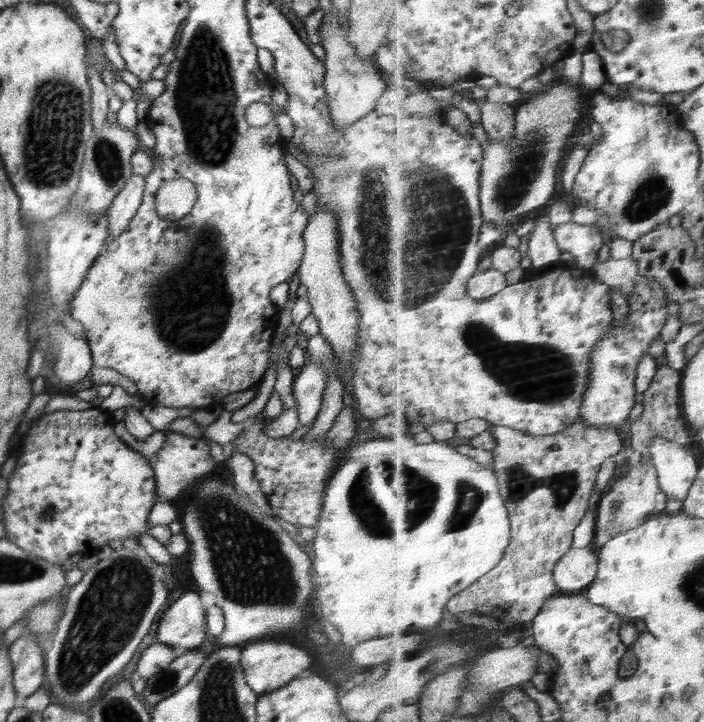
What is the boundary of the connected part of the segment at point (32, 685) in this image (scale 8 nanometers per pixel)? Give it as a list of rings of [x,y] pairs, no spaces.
[[[23,634],[8,648],[8,658],[12,664],[12,683],[16,696],[15,706],[19,706],[30,694],[42,686],[44,679],[43,652],[34,636]]]

